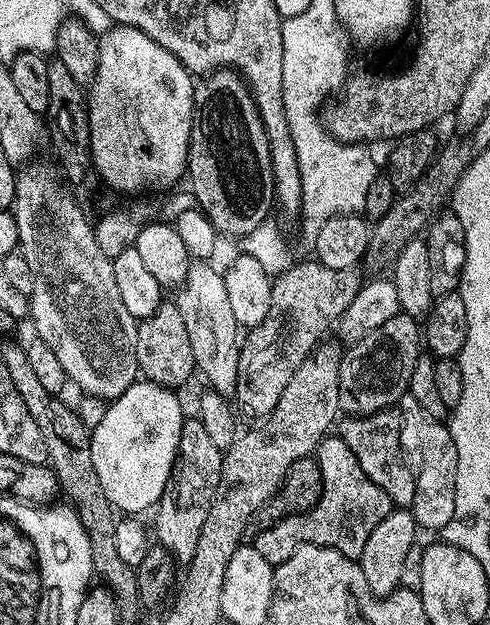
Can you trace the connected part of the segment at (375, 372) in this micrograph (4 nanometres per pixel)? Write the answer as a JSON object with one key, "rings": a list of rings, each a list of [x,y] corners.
{"rings":[[[394,314],[391,318],[387,318],[387,322],[383,322],[383,326],[379,326],[379,330],[371,330],[360,342],[352,345],[341,357],[341,368],[339,370],[339,402],[341,403],[341,412],[350,416],[370,416],[376,412],[381,412],[385,408],[400,405],[401,399],[408,393],[411,374],[413,374],[415,370],[415,362],[422,354],[423,332],[419,327],[418,321],[414,319],[414,317],[404,314]]]}

